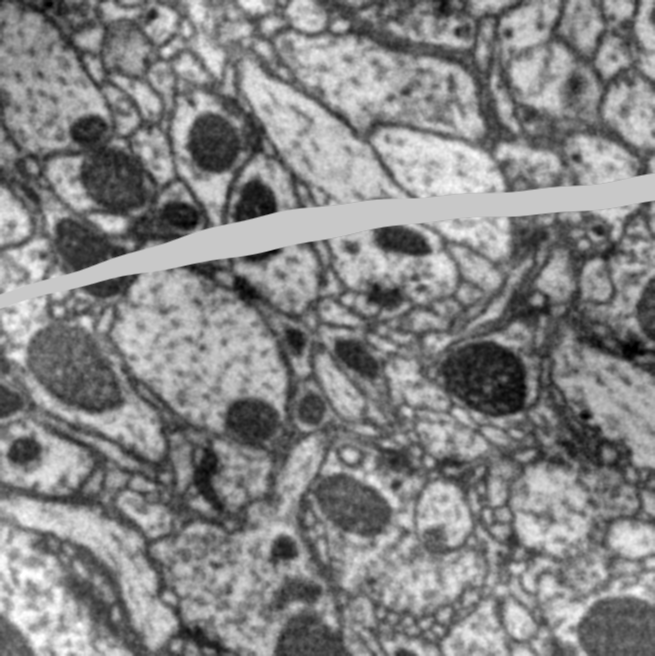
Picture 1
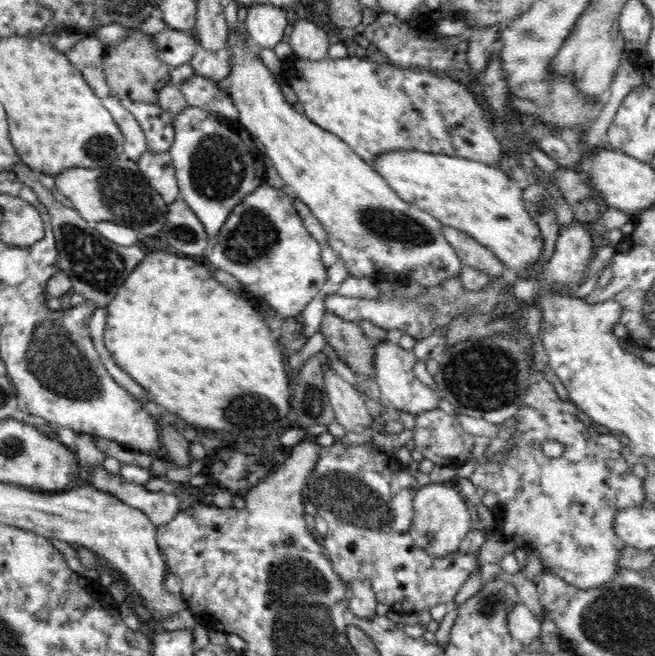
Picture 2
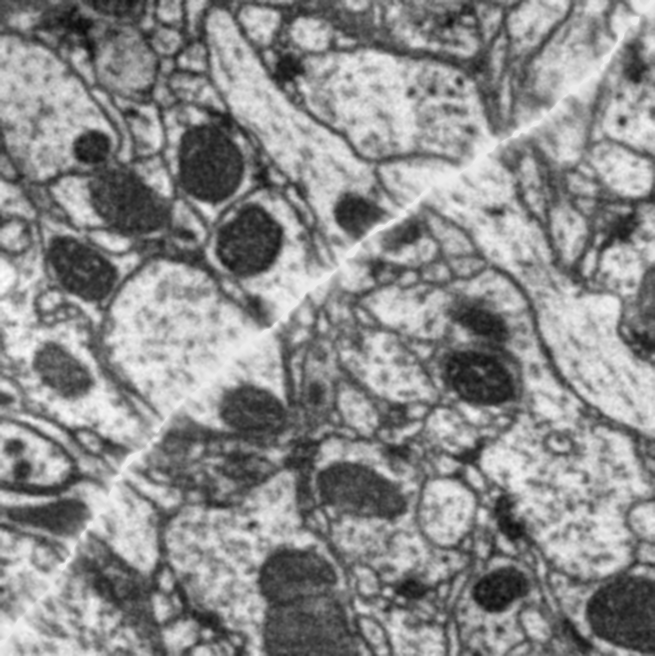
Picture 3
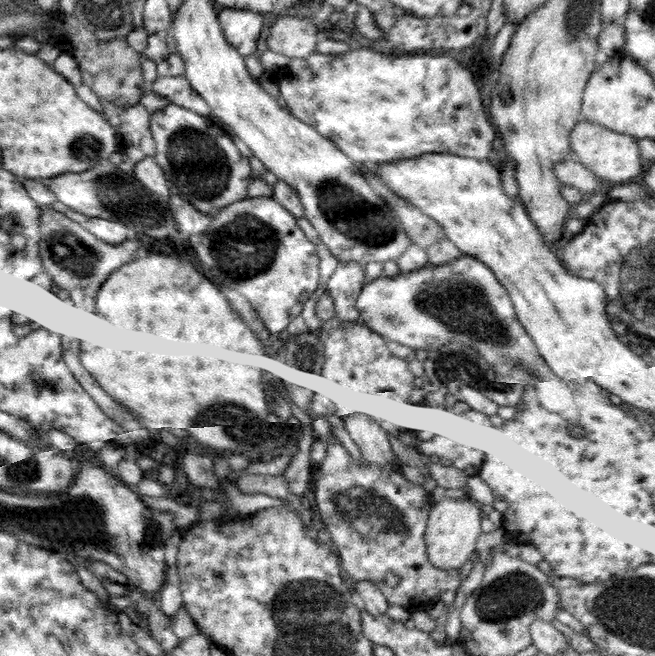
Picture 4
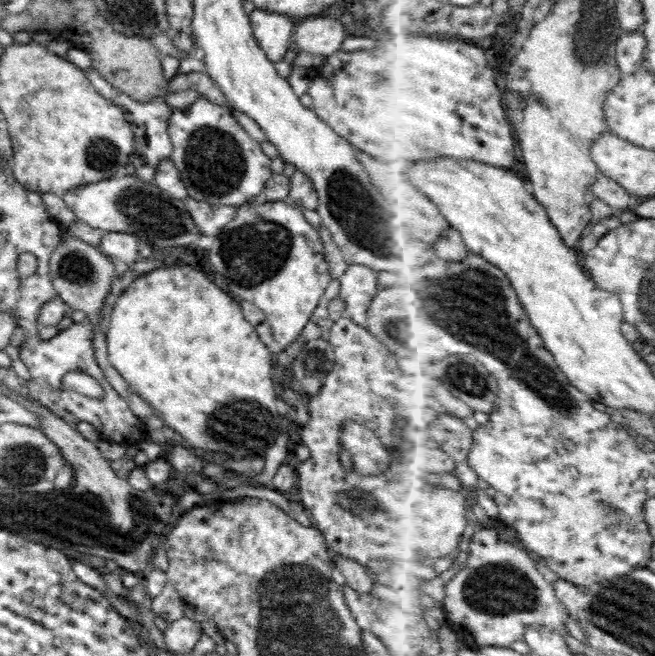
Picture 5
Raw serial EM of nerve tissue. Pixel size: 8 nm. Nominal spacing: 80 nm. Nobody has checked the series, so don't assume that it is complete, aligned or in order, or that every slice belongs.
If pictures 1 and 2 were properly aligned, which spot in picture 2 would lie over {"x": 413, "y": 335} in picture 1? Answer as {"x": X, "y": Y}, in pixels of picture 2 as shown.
{"x": 418, "y": 328}

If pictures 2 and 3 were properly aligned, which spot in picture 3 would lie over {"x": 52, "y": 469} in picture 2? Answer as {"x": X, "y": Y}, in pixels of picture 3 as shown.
{"x": 54, "y": 468}

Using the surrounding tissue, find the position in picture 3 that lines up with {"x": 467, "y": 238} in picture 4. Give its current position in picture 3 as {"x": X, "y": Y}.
{"x": 487, "y": 246}

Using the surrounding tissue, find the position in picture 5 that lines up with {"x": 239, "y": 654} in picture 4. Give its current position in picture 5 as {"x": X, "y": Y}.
{"x": 223, "y": 636}

